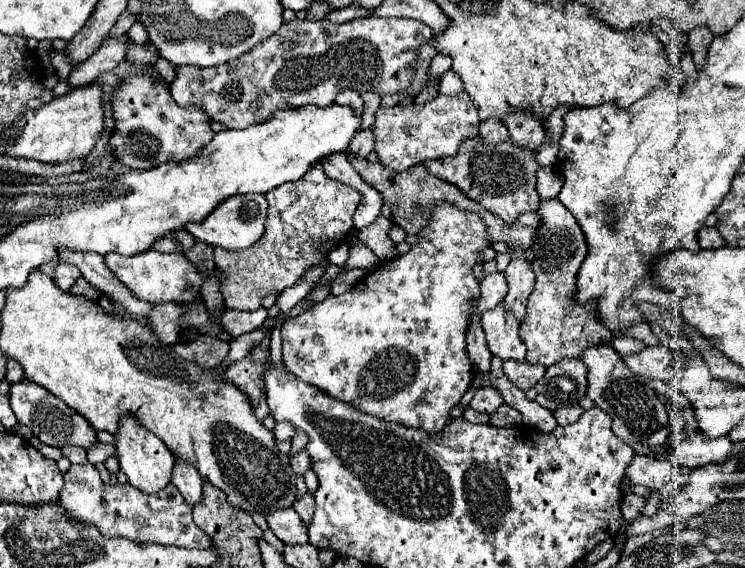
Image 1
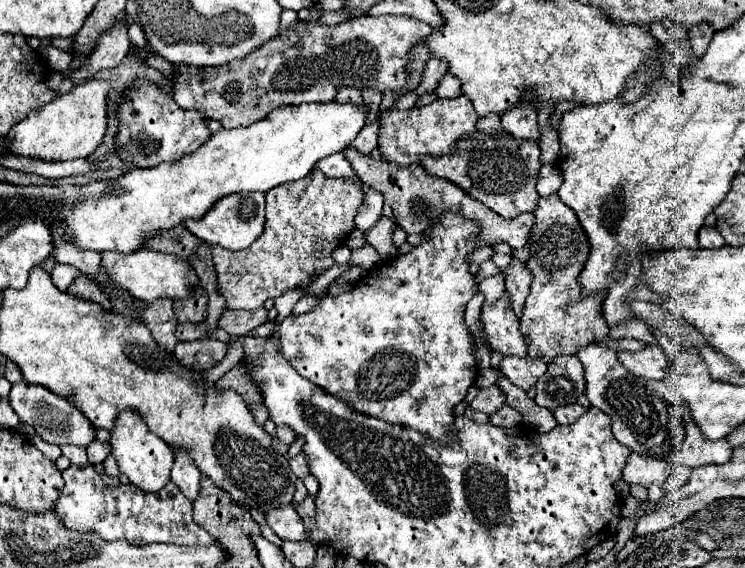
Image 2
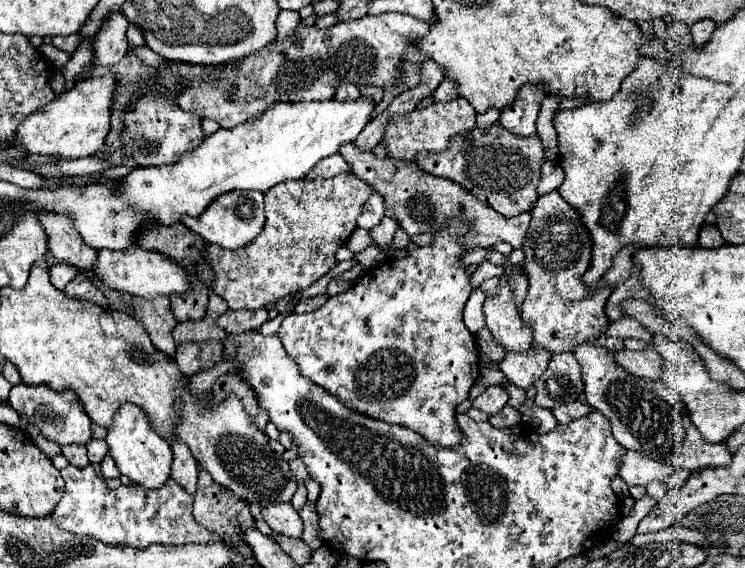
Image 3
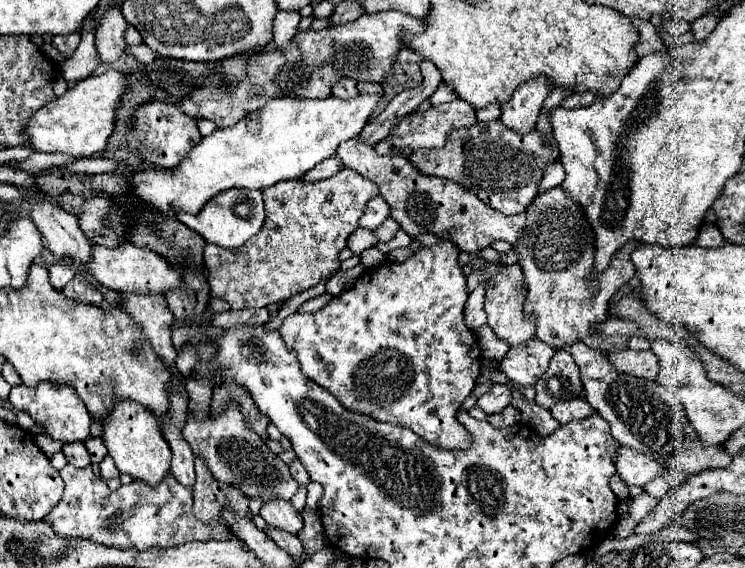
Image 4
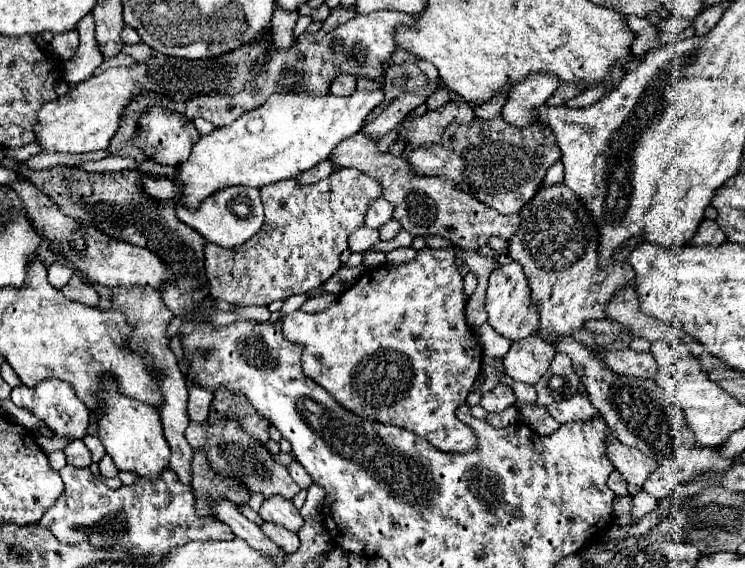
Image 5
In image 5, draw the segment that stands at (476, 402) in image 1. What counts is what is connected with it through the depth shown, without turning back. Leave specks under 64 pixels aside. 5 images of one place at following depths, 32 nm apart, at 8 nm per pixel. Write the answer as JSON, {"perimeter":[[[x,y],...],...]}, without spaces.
{"perimeter":[[[498,384],[496,388],[492,388],[490,392],[486,392],[482,396],[480,406],[486,412],[500,412],[500,410],[506,410],[508,406],[512,406],[514,402],[516,402],[516,396],[514,396],[512,388],[506,384]]]}

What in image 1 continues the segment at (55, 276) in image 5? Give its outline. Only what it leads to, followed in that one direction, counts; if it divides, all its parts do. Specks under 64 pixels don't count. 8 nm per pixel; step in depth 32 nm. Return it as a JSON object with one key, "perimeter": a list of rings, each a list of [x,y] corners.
{"perimeter":[[[58,264],[56,270],[54,270],[54,284],[60,288],[60,290],[68,290],[76,278],[80,276],[80,270],[72,264]]]}

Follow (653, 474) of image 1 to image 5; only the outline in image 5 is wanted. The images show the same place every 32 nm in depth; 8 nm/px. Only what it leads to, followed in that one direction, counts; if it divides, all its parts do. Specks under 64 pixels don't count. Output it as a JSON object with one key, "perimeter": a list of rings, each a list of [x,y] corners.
{"perimeter":[[[608,430],[608,436],[606,436],[606,452],[614,468],[622,474],[622,478],[628,484],[642,486],[644,480],[650,476],[650,472],[656,468],[656,464],[648,460],[648,456],[644,456],[642,452],[638,452],[632,446],[620,444],[620,440],[612,436],[612,430]]]}

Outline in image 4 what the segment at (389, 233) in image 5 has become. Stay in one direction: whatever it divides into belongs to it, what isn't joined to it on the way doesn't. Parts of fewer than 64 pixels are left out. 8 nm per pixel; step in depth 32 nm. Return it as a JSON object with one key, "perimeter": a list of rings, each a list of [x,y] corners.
{"perimeter":[[[388,218],[382,226],[378,226],[376,228],[376,234],[378,234],[378,240],[380,242],[388,242],[388,240],[392,240],[394,238],[394,234],[398,232],[398,224],[396,224],[396,220],[392,220],[392,218]]]}

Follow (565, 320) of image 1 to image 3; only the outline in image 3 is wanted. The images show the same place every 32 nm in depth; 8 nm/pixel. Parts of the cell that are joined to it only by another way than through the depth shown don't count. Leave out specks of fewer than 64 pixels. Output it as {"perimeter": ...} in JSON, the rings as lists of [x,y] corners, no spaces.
{"perimeter":[[[552,190],[536,200],[530,216],[530,228],[522,244],[522,268],[528,276],[528,296],[520,308],[522,320],[534,326],[534,346],[544,346],[554,354],[570,352],[576,344],[604,334],[608,326],[606,298],[632,274],[634,246],[622,248],[614,256],[612,268],[600,278],[600,286],[588,288],[582,276],[590,268],[592,238],[588,228],[584,228],[584,222],[580,222],[580,212],[576,212],[558,190]]]}

